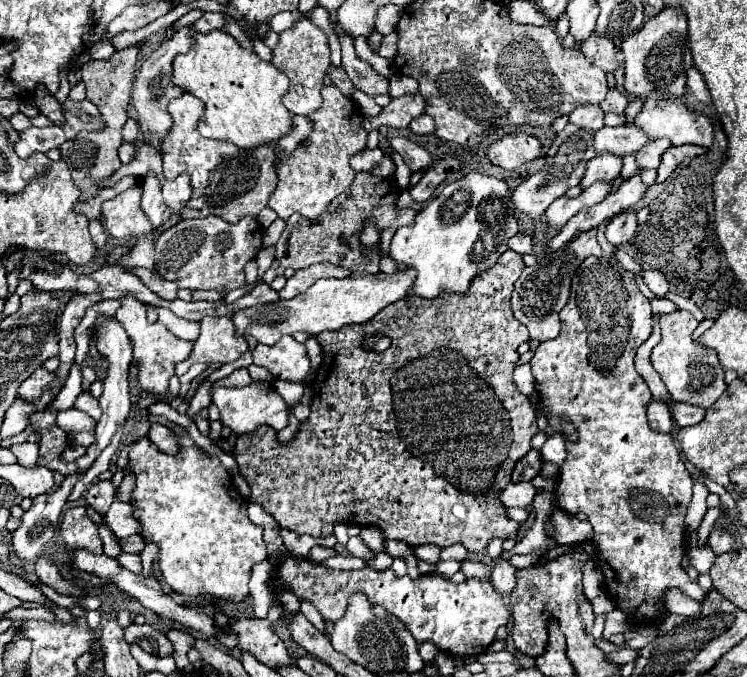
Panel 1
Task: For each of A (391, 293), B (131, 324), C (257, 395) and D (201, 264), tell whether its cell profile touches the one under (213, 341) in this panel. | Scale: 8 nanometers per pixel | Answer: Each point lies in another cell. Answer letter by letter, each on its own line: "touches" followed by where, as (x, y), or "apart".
A: touches (236, 328)
B: touches (185, 359)
C: apart
D: apart

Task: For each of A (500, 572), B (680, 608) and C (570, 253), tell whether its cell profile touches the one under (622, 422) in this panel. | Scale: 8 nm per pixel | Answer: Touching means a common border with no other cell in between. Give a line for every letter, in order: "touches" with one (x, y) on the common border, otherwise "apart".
A: apart
B: touches (682, 593)
C: touches (569, 296)

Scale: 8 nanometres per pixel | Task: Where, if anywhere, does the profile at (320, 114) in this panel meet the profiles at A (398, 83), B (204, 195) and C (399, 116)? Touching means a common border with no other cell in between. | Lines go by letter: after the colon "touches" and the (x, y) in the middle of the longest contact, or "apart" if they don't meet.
A: apart
B: touches (274, 188)
C: touches (363, 123)

